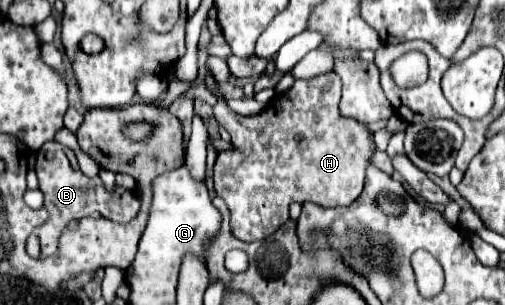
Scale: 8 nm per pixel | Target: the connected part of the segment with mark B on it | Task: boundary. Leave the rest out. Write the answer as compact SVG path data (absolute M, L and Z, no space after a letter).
M49 141L37 151L37 163L35 163L39 189L43 193L43 209L49 213L49 221L33 231L33 235L27 241L27 253L31 257L46 258L54 255L58 250L59 238L63 227L73 217L87 217L91 213L101 213L103 217L109 217L117 223L129 223L139 213L139 197L135 191L125 187L115 187L115 193L107 193L103 187L101 177L87 177L81 173L75 153L57 143Z

